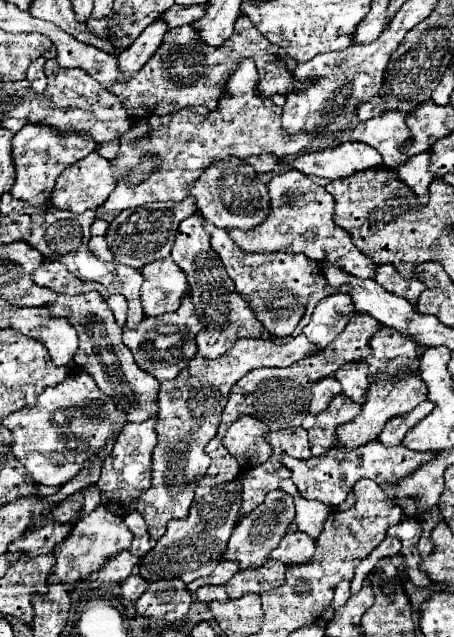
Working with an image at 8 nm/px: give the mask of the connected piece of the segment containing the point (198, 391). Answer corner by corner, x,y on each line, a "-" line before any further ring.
300,333
286,345
276,345
264,339
236,339
232,349
218,359
192,357
180,375
160,385
158,393
158,443
152,453
152,487
146,489
136,505
136,511
144,517
152,539
160,539
166,533
170,519
184,519
194,499
196,481
206,473
210,459
204,448
216,435
224,403
232,385
242,379
248,371
258,367
288,367
310,355
318,355
320,349
304,339

